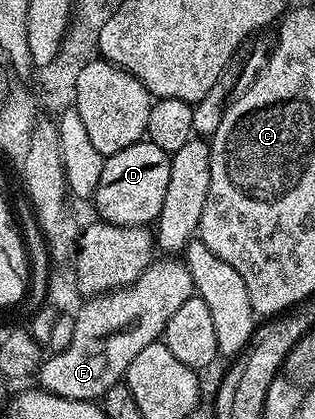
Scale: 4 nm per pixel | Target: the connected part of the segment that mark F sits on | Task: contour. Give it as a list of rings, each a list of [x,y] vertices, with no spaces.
[[[176,257],[160,258],[149,263],[130,286],[83,300],[68,348],[49,354],[40,364],[38,380],[43,390],[67,399],[100,401],[108,389],[127,376],[130,361],[146,345],[163,336],[170,317],[178,313],[187,299],[193,298],[194,290],[184,261]]]

